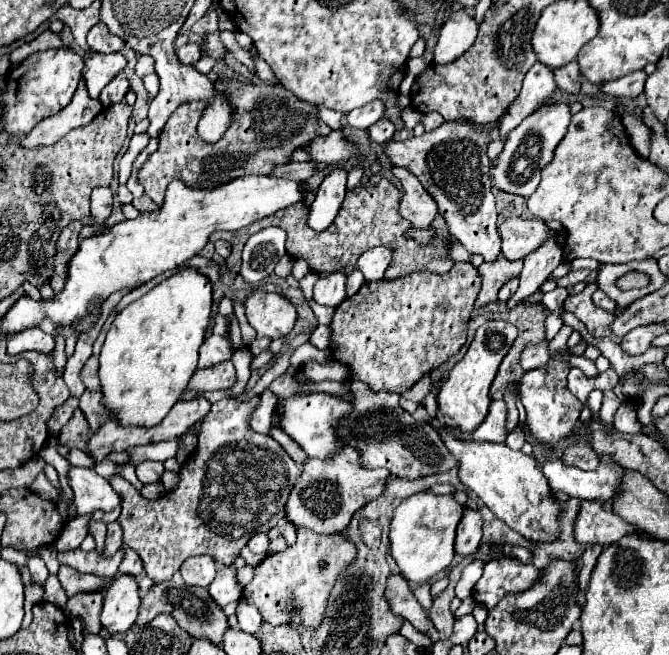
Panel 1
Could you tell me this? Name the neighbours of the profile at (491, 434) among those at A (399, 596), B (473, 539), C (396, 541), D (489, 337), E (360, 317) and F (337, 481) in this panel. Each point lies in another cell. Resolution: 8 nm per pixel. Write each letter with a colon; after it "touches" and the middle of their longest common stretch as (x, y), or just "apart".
A: apart
B: apart
C: apart
D: touches (484, 418)
E: apart
F: apart

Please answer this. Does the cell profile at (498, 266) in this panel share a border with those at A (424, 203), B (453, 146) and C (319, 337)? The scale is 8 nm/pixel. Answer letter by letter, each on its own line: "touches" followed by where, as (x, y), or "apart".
A: apart
B: touches (492, 260)
C: apart

